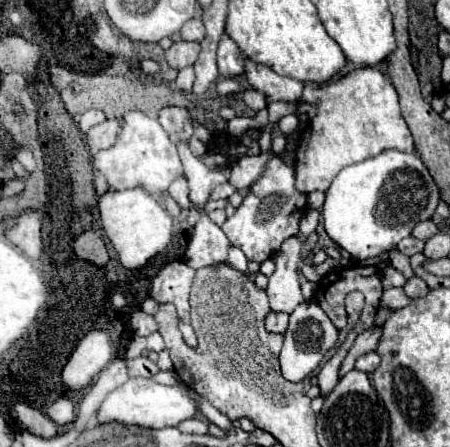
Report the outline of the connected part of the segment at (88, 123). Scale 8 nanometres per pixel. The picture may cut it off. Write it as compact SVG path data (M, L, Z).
M95 109L85 111L85 113L81 115L81 119L79 119L79 129L81 129L83 137L85 137L85 131L87 131L89 127L99 125L99 123L101 123L101 121L105 121L105 119L107 119L107 115L105 115L105 113L101 113L101 111L95 111Z

